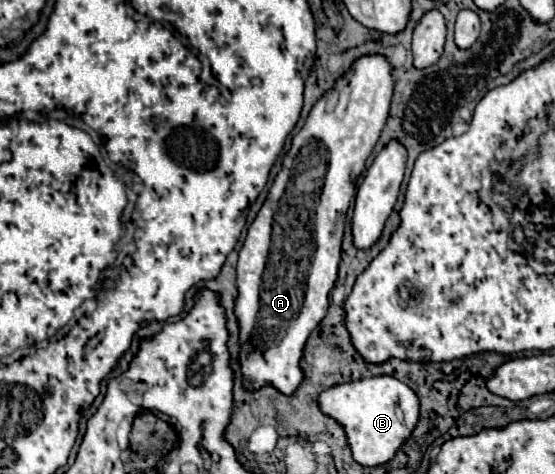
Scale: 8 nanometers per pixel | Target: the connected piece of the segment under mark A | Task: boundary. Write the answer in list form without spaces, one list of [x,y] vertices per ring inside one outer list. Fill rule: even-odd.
[[[359,58],[351,70],[343,74],[335,86],[327,90],[313,106],[305,126],[293,138],[291,150],[283,160],[283,168],[277,174],[263,208],[247,230],[237,264],[239,294],[235,300],[235,316],[239,322],[239,364],[243,374],[243,388],[249,392],[261,390],[263,386],[273,386],[281,394],[291,396],[305,378],[301,368],[305,342],[327,314],[329,294],[337,280],[341,262],[341,240],[347,208],[355,196],[355,182],[365,170],[365,162],[373,152],[389,116],[391,96],[393,76],[387,58]]]

